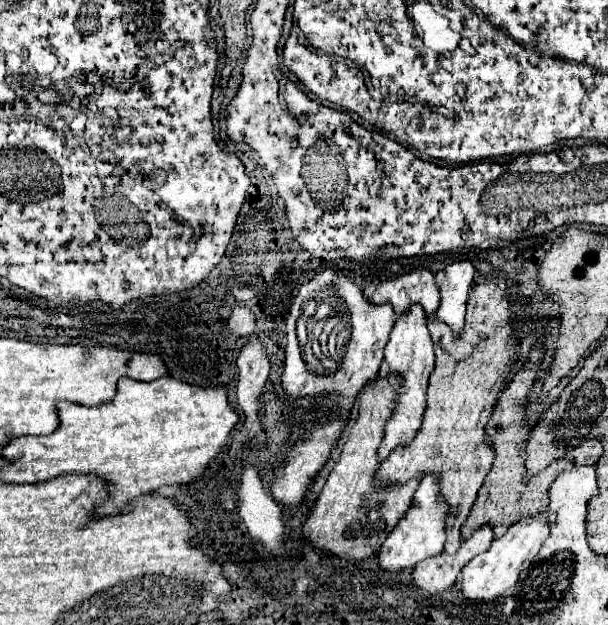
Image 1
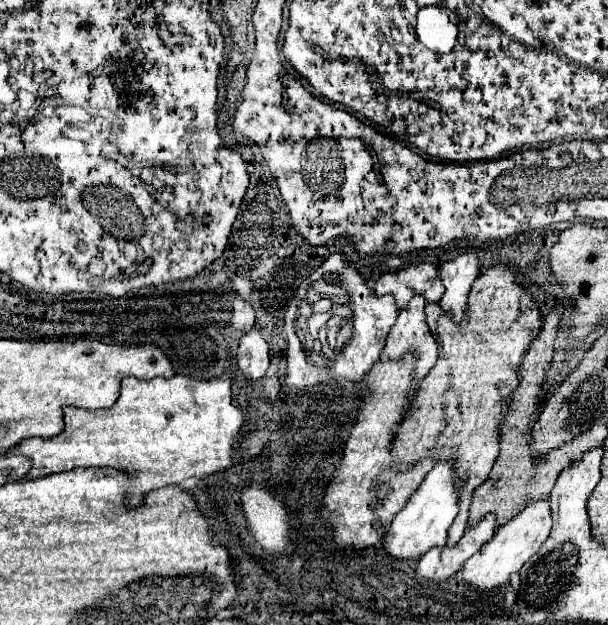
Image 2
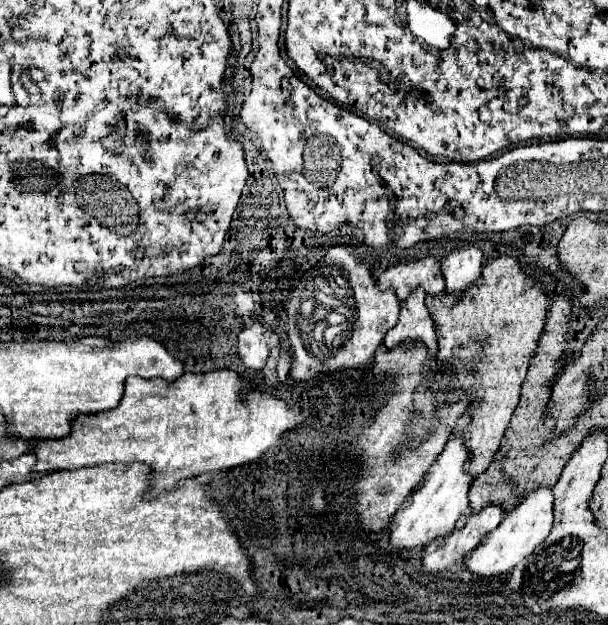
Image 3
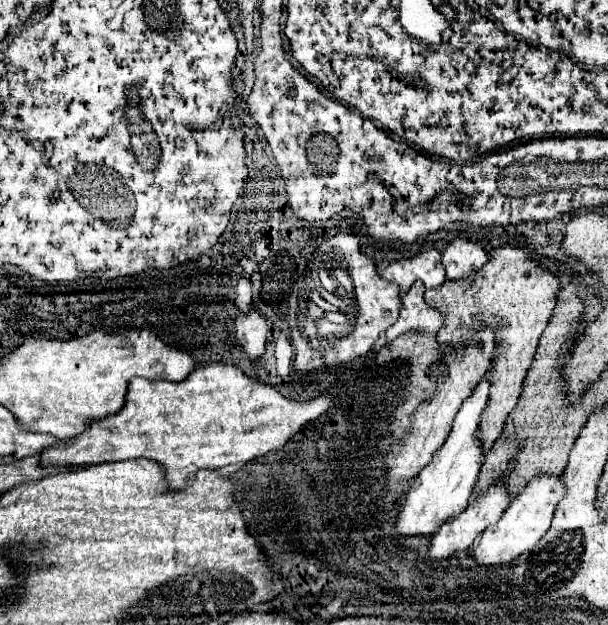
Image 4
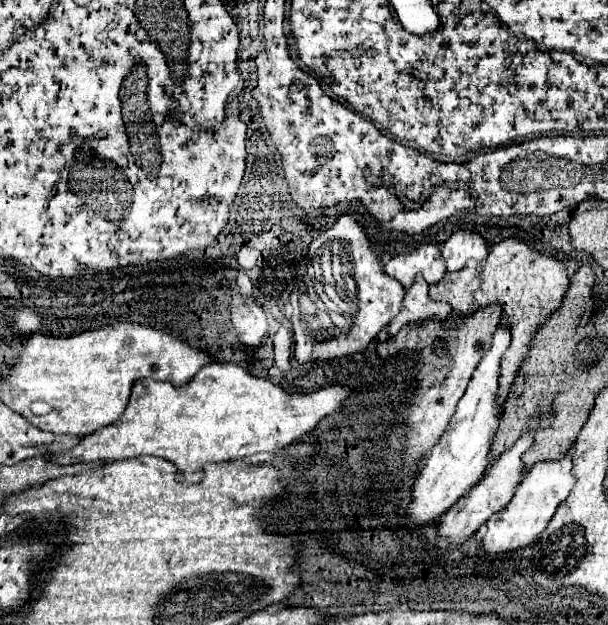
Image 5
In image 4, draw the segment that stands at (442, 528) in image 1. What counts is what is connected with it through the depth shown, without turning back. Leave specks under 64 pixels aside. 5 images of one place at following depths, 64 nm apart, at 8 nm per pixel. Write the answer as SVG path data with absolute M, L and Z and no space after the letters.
M482 376L482 380L472 390L472 396L464 400L460 412L456 414L448 440L442 444L440 450L436 450L436 456L432 456L430 464L422 468L416 480L412 480L412 486L406 492L404 506L398 516L400 534L436 534L440 530L440 524L448 516L458 514L468 506L468 500L474 492L484 460L484 446L480 444L478 432L480 432L482 412L488 404L488 392L490 392L490 378Z

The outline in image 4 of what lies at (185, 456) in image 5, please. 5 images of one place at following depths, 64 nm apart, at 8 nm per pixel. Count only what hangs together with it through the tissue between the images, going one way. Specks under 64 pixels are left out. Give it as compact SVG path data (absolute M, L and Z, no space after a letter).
M210 364L196 368L186 380L178 384L168 380L132 378L128 384L126 404L118 414L108 416L106 420L100 422L92 422L90 428L86 428L80 436L70 438L66 444L46 448L42 452L40 462L44 466L50 464L92 466L112 460L152 458L168 470L168 482L176 490L182 488L182 480L186 480L198 468L222 468L226 464L246 462L284 446L296 432L300 432L304 426L326 414L332 406L334 406L332 394L322 394L304 402L290 400L282 396L274 386L248 378L234 364Z

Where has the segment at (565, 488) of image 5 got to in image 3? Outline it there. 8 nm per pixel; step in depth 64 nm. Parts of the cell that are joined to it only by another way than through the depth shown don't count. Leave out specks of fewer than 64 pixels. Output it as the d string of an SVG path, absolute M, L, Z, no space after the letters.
M550 486L536 488L534 492L524 496L524 500L520 504L516 504L512 510L506 512L500 526L496 530L492 530L488 536L484 536L484 540L480 540L476 550L466 560L468 568L482 578L490 578L490 576L512 570L522 558L532 554L534 548L538 544L542 544L544 538L548 536L548 532L552 528L552 504L554 504L554 496L552 496Z

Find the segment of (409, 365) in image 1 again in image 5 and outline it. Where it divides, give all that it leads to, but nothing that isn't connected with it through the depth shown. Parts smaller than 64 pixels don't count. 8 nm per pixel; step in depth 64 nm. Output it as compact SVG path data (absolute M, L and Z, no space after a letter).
M416 276L414 284L406 290L404 296L404 304L398 312L398 316L394 316L394 320L388 326L388 334L394 336L404 324L410 322L426 322L426 320L444 320L448 316L448 312L452 312L448 308L448 304L444 302L436 302L428 296L428 282L420 276Z

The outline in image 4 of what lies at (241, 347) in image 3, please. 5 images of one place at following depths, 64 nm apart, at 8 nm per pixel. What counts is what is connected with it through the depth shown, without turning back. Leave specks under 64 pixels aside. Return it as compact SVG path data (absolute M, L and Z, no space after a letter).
M254 308L248 312L238 310L238 314L236 314L236 338L252 360L260 358L264 354L268 330L270 330L268 318L264 314L260 314L258 310L254 310Z

